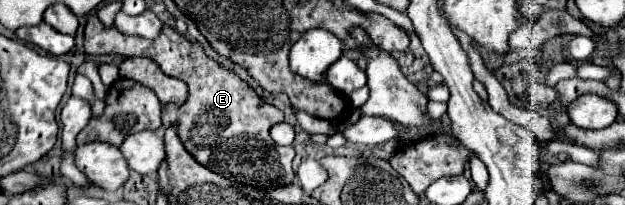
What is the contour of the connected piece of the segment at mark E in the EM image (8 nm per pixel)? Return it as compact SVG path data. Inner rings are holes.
M90 16L84 30L86 54L124 54L128 58L144 56L152 58L164 74L184 80L188 86L188 98L182 106L162 106L166 124L176 126L176 134L184 148L206 168L248 186L278 188L294 180L292 146L278 146L270 138L270 128L282 122L282 110L264 102L244 80L232 70L222 68L216 60L204 54L200 44L192 44L172 26L162 24L156 40L142 36L126 36L116 26L104 28L104 24Z

